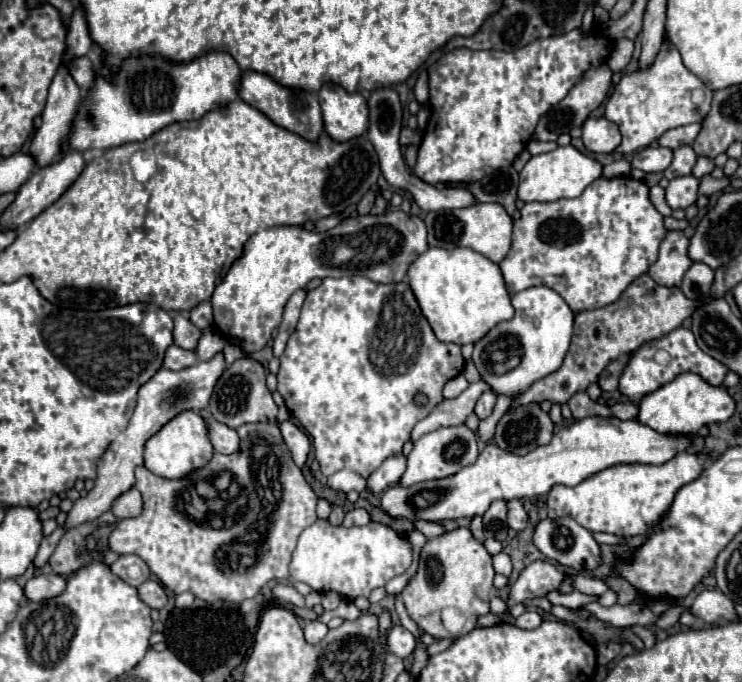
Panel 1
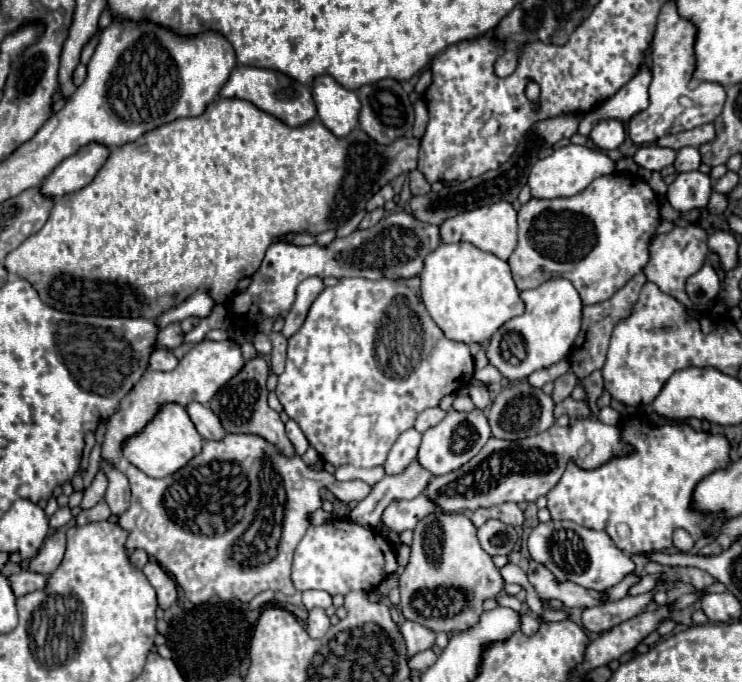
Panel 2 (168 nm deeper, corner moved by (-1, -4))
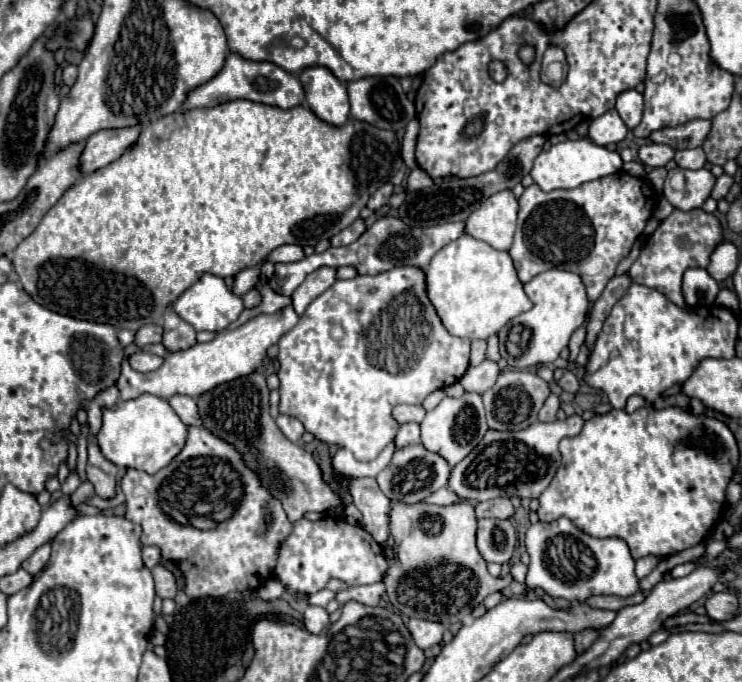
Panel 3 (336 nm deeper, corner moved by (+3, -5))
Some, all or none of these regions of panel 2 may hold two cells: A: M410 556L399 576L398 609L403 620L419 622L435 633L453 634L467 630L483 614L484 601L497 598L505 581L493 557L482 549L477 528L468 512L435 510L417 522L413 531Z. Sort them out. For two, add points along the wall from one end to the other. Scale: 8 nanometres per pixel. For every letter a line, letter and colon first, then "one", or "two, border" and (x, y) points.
A: one

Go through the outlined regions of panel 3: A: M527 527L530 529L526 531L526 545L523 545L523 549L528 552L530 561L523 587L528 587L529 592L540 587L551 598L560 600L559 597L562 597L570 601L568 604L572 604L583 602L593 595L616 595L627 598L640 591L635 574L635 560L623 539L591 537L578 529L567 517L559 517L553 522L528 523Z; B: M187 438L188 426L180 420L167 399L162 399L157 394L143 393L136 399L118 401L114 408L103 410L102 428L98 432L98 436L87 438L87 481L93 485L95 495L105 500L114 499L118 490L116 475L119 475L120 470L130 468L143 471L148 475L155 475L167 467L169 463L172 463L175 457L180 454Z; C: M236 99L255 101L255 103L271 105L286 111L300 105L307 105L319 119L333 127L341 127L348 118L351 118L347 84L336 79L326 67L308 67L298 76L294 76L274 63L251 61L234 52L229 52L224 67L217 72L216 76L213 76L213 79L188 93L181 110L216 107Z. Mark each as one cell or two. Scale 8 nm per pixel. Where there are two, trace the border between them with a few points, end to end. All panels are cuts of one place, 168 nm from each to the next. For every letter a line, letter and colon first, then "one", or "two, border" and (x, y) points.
A: one
B: two, border (96, 438), (96, 444), (102, 454), (120, 469)
C: two, border (297, 76), (304, 91), (305, 104)

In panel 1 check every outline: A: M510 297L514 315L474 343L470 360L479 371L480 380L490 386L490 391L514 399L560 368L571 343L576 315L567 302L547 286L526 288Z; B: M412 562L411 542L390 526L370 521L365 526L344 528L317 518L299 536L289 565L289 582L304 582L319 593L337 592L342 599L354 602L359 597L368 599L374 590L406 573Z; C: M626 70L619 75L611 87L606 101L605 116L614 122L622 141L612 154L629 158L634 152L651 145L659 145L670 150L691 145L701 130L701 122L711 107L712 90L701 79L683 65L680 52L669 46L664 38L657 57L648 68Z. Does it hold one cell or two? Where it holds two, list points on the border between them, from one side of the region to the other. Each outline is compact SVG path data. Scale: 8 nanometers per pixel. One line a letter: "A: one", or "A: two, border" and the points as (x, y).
A: one
B: one
C: two, border (700, 123), (687, 123), (668, 129), (657, 140), (657, 143)

